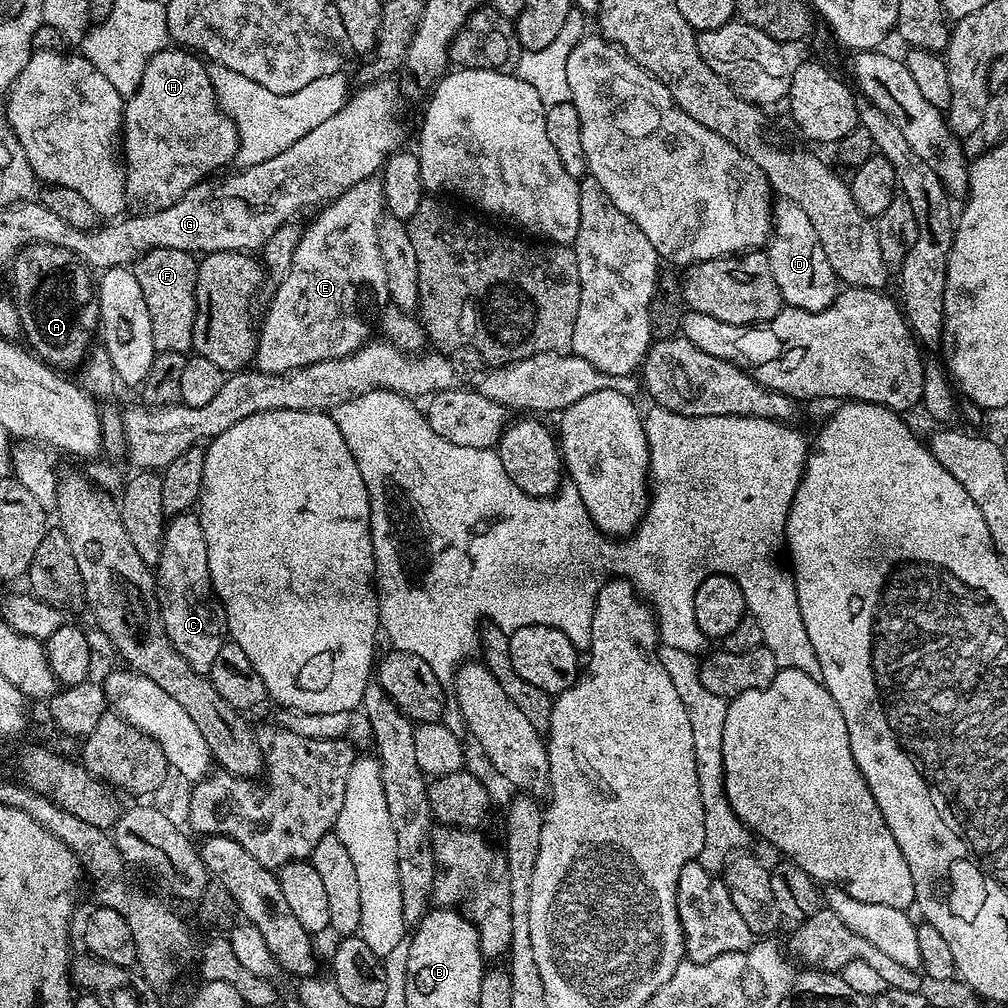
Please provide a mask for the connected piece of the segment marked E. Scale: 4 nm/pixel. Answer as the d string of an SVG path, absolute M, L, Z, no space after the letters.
M379 179L358 181L323 207L312 225L301 231L290 270L275 285L276 301L268 308L264 329L261 327L258 332L254 364L259 371L287 374L314 362L351 356L369 339L368 324L356 303L360 300L360 287L363 284L380 286L384 283L382 250L378 250L378 226L383 201L384 185Z

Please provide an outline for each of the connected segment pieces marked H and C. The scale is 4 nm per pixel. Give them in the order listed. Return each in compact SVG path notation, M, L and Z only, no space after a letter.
M169 46L154 54L144 68L142 82L136 92L127 97L124 106L124 130L122 133L122 159L124 161L124 185L126 197L137 204L137 209L153 207L152 186L191 187L205 178L236 154L236 124L220 111L214 86L208 73L209 65L197 53L180 46Z
M195 511L175 513L167 521L162 554L155 565L154 575L162 622L170 642L174 642L174 650L178 650L178 654L182 654L186 662L190 662L190 670L198 670L198 674L208 676L214 666L214 658L218 658L218 650L222 650L226 643L226 624L222 619L220 601L216 599L216 591L212 589L206 534L202 534L202 522Z

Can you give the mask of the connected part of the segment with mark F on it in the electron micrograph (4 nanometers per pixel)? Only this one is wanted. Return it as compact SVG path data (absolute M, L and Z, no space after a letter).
M158 248L150 249L137 257L134 261L133 272L138 284L142 287L142 294L146 299L146 306L150 313L151 336L157 352L183 352L192 348L193 322L196 317L196 265L197 257L189 252L178 249Z

